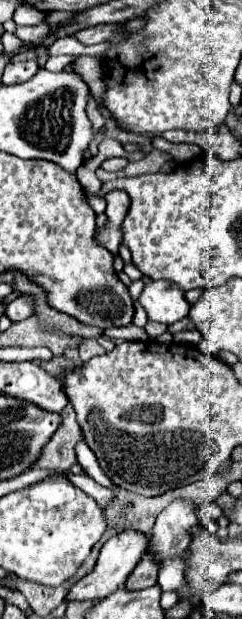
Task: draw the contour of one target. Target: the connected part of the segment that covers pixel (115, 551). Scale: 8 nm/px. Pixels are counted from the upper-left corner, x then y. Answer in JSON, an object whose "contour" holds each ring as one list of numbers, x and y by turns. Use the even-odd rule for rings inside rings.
{"contour":[[120,533,116,537,112,537,110,541,104,543,98,563,94,567,92,573,88,573,84,579,80,579,76,585,70,587,66,601,102,601,104,597,108,597,110,593,114,593,118,587,124,585,124,581,128,579,128,575,132,573,132,569,136,567,136,563,142,559,142,555,146,553,146,543,148,537,142,533]]}

